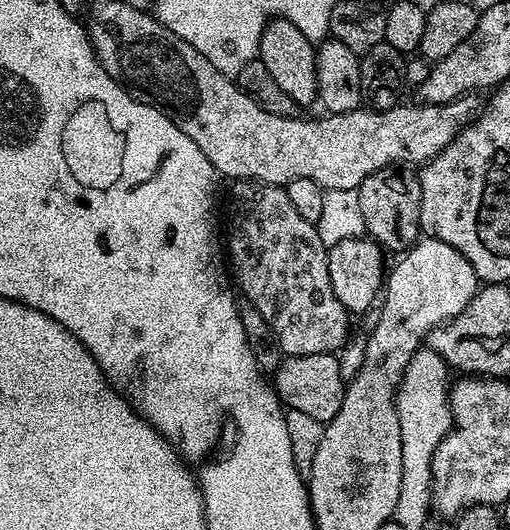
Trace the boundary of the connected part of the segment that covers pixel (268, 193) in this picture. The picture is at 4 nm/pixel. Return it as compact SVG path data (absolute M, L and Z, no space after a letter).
M239 181L232 187L235 188L231 191L231 232L227 239L225 235L225 247L231 250L229 267L241 295L243 290L242 298L252 303L257 313L269 321L269 329L273 329L279 350L284 356L338 352L338 347L347 339L352 316L333 293L327 264L329 248L321 241L318 226L305 221L305 217L293 209L283 187L250 181Z

